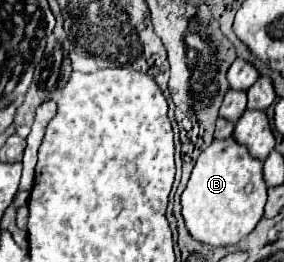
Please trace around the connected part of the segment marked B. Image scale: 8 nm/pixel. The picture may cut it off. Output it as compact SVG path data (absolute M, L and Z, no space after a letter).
M214 140L196 160L196 166L192 170L192 176L188 180L186 190L180 196L180 204L182 204L182 216L186 222L186 228L190 232L190 236L200 242L200 244L208 244L208 246L234 246L238 244L244 236L248 236L256 224L260 222L262 214L264 214L264 204L266 204L266 184L262 178L262 162L254 160L246 148L242 148L240 144L232 140Z

